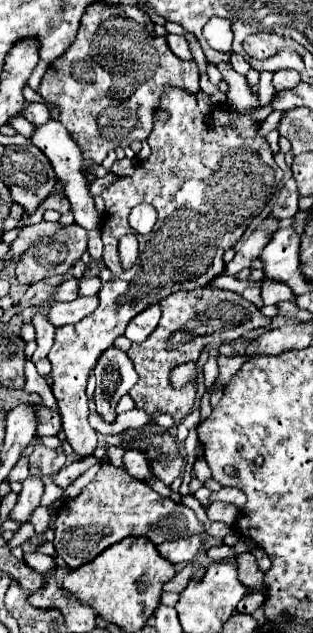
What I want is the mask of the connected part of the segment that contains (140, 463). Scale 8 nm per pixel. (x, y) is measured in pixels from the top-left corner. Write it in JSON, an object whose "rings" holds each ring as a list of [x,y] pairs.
{"rings":[[[126,451],[124,455],[124,465],[126,465],[126,471],[132,475],[132,477],[138,477],[138,479],[152,479],[152,461],[148,457],[148,453],[142,453],[142,451]]]}

